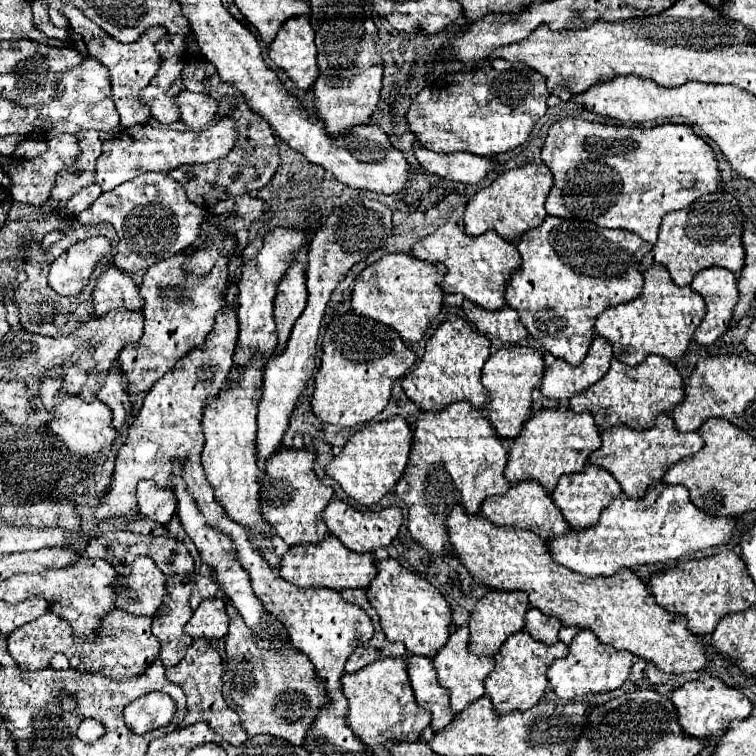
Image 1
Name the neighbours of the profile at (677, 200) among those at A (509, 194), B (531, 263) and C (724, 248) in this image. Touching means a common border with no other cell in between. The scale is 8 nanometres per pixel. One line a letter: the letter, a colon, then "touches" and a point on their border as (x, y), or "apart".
A: touches (550, 188)
B: touches (602, 226)
C: touches (680, 209)

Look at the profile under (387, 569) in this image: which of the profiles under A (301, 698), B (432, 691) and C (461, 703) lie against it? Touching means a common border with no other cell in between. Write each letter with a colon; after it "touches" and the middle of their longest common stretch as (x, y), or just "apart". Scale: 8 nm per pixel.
A: apart
B: touches (420, 655)
C: touches (444, 644)

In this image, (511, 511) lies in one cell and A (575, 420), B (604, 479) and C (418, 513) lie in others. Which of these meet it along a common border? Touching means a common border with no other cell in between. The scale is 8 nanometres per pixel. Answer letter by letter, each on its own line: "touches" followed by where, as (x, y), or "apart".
A: touches (533, 480)
B: touches (560, 511)
C: touches (492, 495)

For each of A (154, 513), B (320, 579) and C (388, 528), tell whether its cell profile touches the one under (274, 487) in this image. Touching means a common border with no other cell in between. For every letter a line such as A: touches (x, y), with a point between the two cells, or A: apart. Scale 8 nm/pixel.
A: apart
B: touches (310, 543)
C: touches (322, 515)

